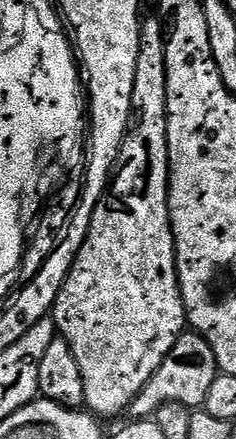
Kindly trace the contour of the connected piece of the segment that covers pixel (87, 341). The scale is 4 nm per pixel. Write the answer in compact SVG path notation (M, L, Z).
M146 17L141 21L140 52L136 60L136 77L132 86L132 108L130 109L130 126L124 136L124 144L120 148L120 156L114 165L114 173L102 193L100 204L96 204L96 212L92 212L92 224L88 228L88 236L72 264L72 272L68 272L68 280L64 280L64 288L60 288L60 296L56 296L56 304L52 317L57 333L72 348L72 356L76 356L76 364L80 364L80 376L84 376L85 409L99 419L114 418L117 414L125 415L134 403L134 398L142 392L144 384L160 368L160 364L172 352L178 343L178 337L187 329L186 306L182 303L182 289L178 283L178 265L174 255L174 233L170 227L170 157L168 156L168 96L167 96L167 56L164 24L156 18Z

